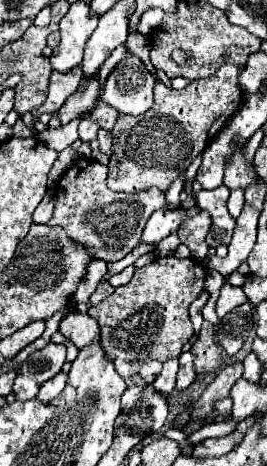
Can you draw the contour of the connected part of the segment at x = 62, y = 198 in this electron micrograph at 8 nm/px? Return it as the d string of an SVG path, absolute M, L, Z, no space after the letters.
M76 159L58 183L54 215L48 225L62 227L68 239L86 247L92 259L114 263L124 259L140 243L148 217L164 207L166 199L156 187L138 193L116 193L108 189L106 177L108 167L94 159Z

